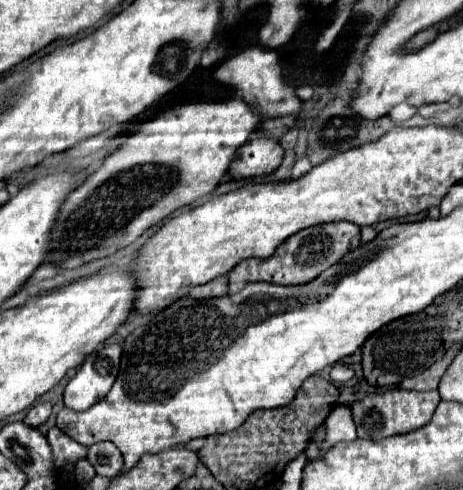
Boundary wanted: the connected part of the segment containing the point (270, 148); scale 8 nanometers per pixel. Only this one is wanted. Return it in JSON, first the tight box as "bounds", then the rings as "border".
{"bounds":[230,138,284,180],"border":[[[254,138],[238,150],[234,162],[230,164],[230,174],[236,180],[266,176],[282,164],[282,158],[284,148],[280,146],[280,142],[270,138]]]}

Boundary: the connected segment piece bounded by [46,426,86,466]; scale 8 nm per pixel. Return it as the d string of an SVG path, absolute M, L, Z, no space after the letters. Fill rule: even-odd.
M50 428L50 432L46 434L46 440L52 448L52 458L54 458L54 466L62 466L64 462L76 462L80 458L86 456L86 450L82 444L74 442L72 438L68 438L66 433L60 428Z

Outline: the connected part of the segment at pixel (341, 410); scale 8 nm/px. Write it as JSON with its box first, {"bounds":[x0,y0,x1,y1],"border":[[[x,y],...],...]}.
{"bounds":[326,405,357,442],"border":[[[338,405],[326,418],[326,442],[350,442],[356,440],[357,431],[352,418],[352,412],[347,405]]]}

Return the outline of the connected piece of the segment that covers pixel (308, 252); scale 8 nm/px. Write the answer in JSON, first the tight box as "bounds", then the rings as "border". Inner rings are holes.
{"bounds":[230,222,360,294],"border":[[[330,222],[330,224],[320,224],[312,226],[306,230],[300,230],[286,238],[276,252],[270,258],[246,258],[240,264],[236,264],[230,274],[230,294],[236,294],[244,288],[248,282],[264,280],[272,284],[302,284],[310,282],[314,276],[336,264],[346,252],[354,250],[360,244],[360,228],[350,222]]]}

